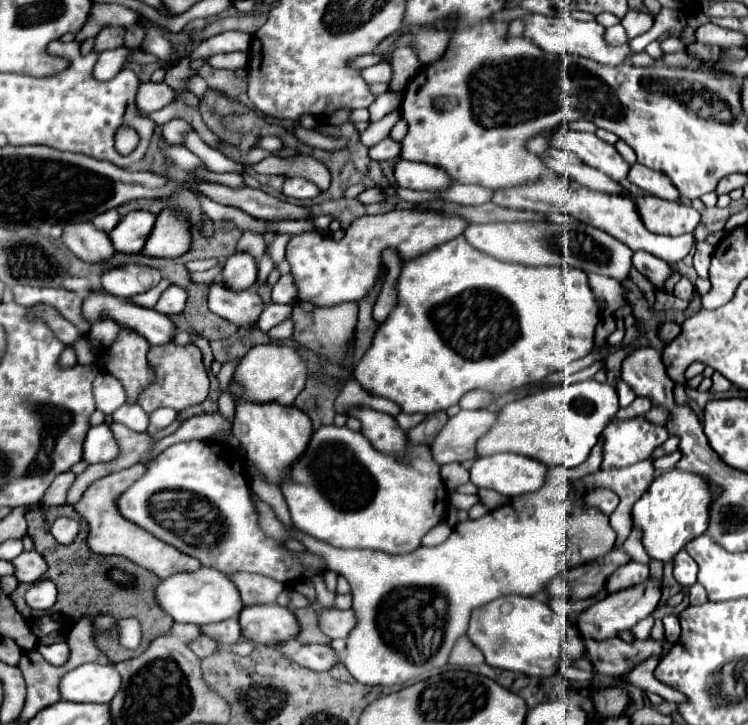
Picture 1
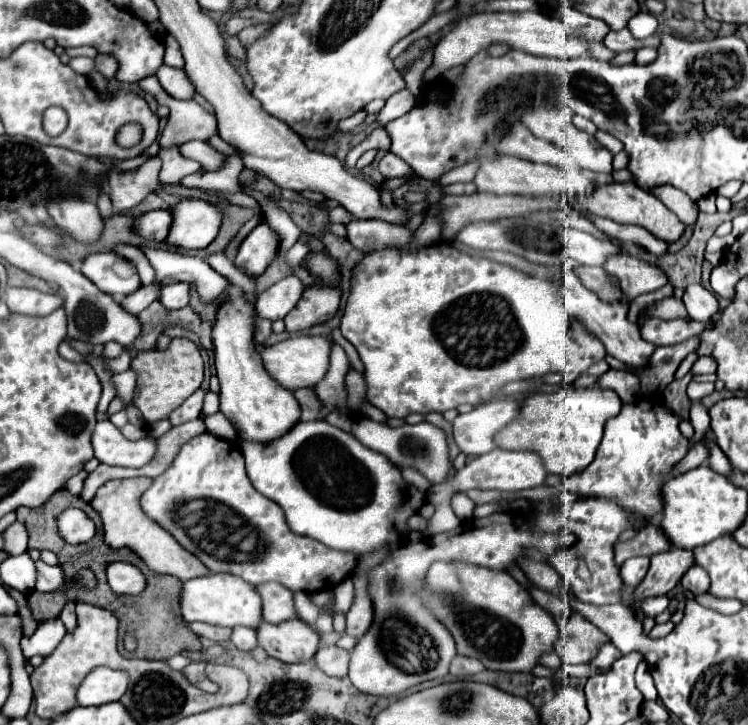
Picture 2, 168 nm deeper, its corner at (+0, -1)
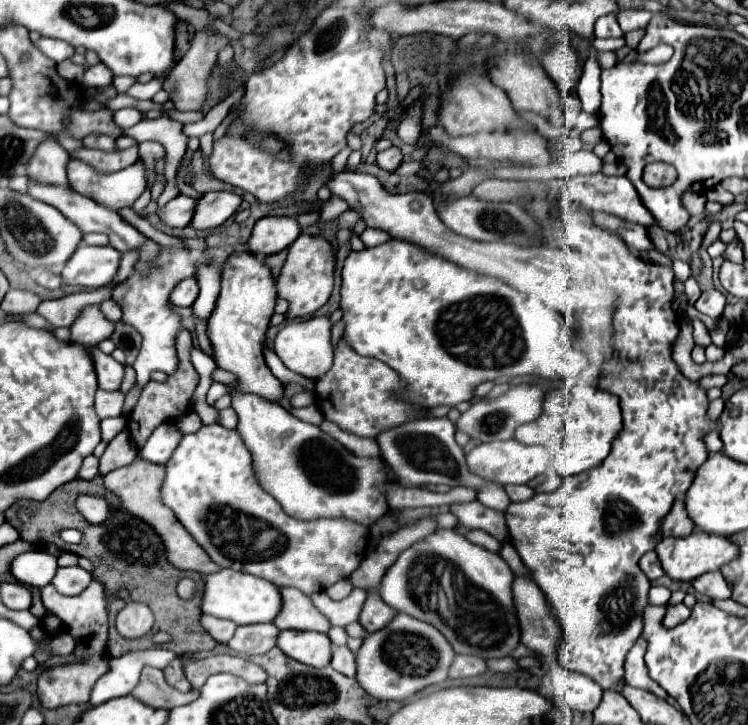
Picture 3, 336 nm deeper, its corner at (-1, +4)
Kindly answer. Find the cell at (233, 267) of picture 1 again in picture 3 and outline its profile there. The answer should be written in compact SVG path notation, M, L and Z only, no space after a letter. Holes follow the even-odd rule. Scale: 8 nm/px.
M260 218L254 224L250 240L246 242L246 250L258 258L266 258L288 248L298 236L300 226L294 218Z

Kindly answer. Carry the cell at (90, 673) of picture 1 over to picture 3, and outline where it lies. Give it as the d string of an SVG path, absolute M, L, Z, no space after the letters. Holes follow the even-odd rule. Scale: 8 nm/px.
M154 646L148 650L136 650L136 652L128 652L120 658L112 658L110 670L102 678L98 678L98 682L92 688L90 704L98 706L112 698L130 694L134 690L134 686L138 684L140 670L144 666L152 664L154 668L166 668L176 658L178 658L178 654L174 654L172 650L162 648L162 646Z

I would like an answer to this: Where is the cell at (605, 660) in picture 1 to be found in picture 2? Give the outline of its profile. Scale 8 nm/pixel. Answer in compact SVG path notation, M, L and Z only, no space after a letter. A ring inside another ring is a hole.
M571 611L567 617L557 619L557 625L559 639L555 643L555 651L569 665L591 661L599 645L607 641L607 635L577 611Z

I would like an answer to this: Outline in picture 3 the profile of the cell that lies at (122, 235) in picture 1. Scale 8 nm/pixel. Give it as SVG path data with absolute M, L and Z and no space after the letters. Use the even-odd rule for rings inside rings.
M180 194L160 210L160 220L170 228L184 228L192 220L194 204L196 204L194 198Z

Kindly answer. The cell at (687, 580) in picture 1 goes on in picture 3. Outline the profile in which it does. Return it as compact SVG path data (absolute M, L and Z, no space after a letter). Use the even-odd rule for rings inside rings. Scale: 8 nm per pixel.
M706 572L698 578L694 578L692 588L708 598L730 598L730 588L720 572Z

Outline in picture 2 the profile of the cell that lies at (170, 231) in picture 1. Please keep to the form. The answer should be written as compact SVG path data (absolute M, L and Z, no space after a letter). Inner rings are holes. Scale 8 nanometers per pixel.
M185 199L171 211L175 221L167 241L185 249L205 249L217 237L223 221L221 205L203 199Z

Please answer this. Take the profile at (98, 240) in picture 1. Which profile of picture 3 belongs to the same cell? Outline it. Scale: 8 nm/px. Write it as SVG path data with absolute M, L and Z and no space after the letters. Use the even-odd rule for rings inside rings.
M52 136L50 140L42 142L34 152L34 158L28 164L28 176L40 184L56 184L70 188L66 176L68 160L70 154L60 146L56 136Z

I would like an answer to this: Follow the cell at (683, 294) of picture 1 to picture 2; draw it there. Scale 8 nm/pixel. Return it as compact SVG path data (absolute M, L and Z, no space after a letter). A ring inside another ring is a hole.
M701 285L687 287L683 301L685 301L689 317L695 321L707 321L707 317L713 317L715 311L719 311L717 297Z

